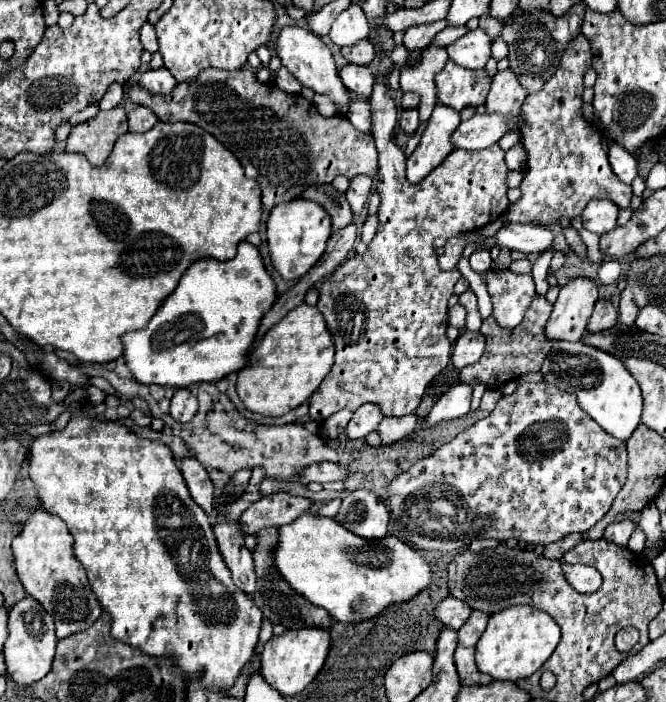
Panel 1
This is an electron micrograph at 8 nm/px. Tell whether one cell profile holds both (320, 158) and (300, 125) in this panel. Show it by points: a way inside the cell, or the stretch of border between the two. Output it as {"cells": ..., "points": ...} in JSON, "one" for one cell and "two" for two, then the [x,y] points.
{"cells":"one","points":[[314,140]]}

